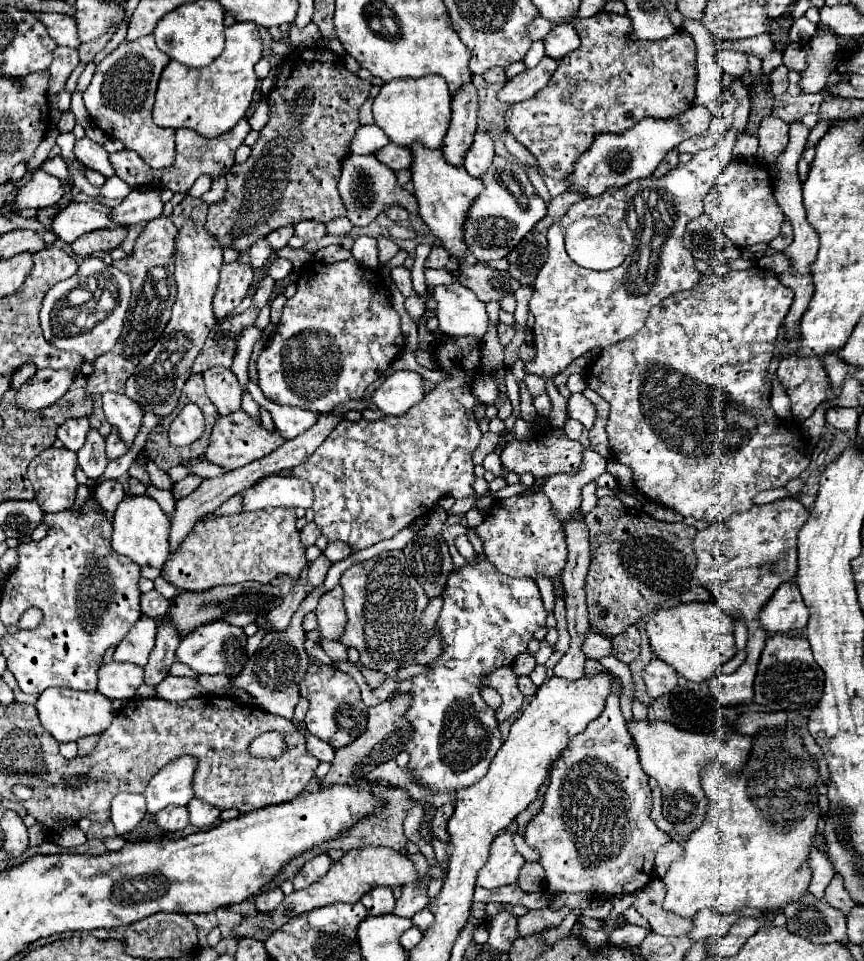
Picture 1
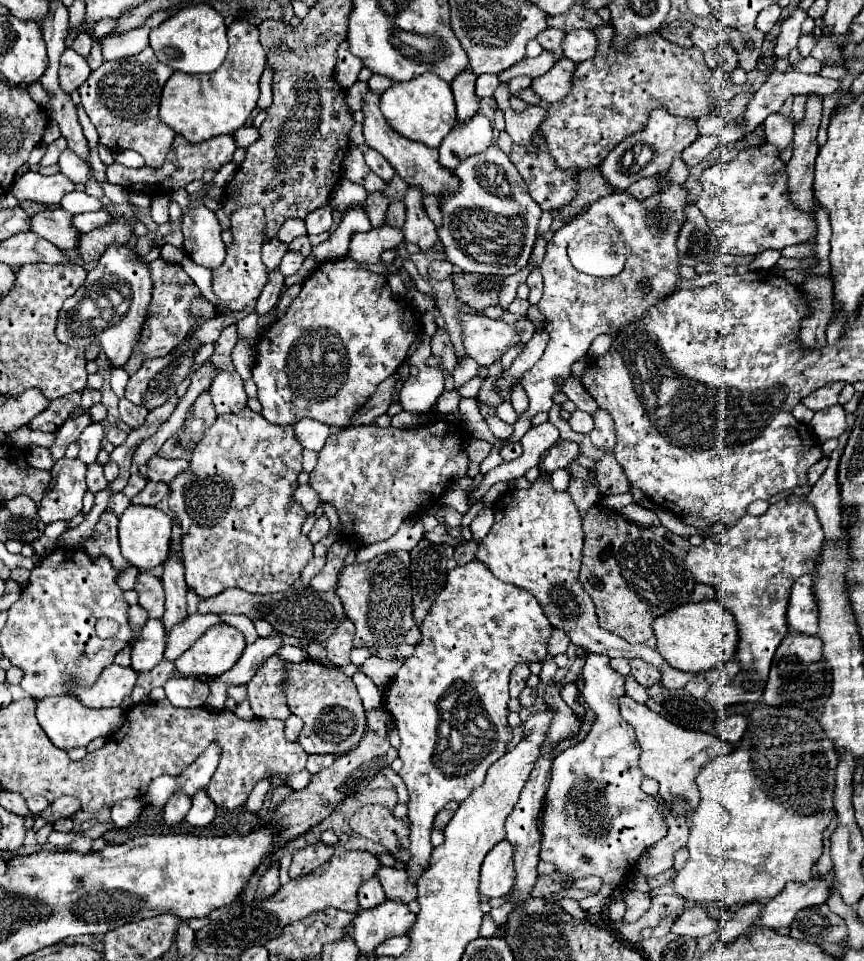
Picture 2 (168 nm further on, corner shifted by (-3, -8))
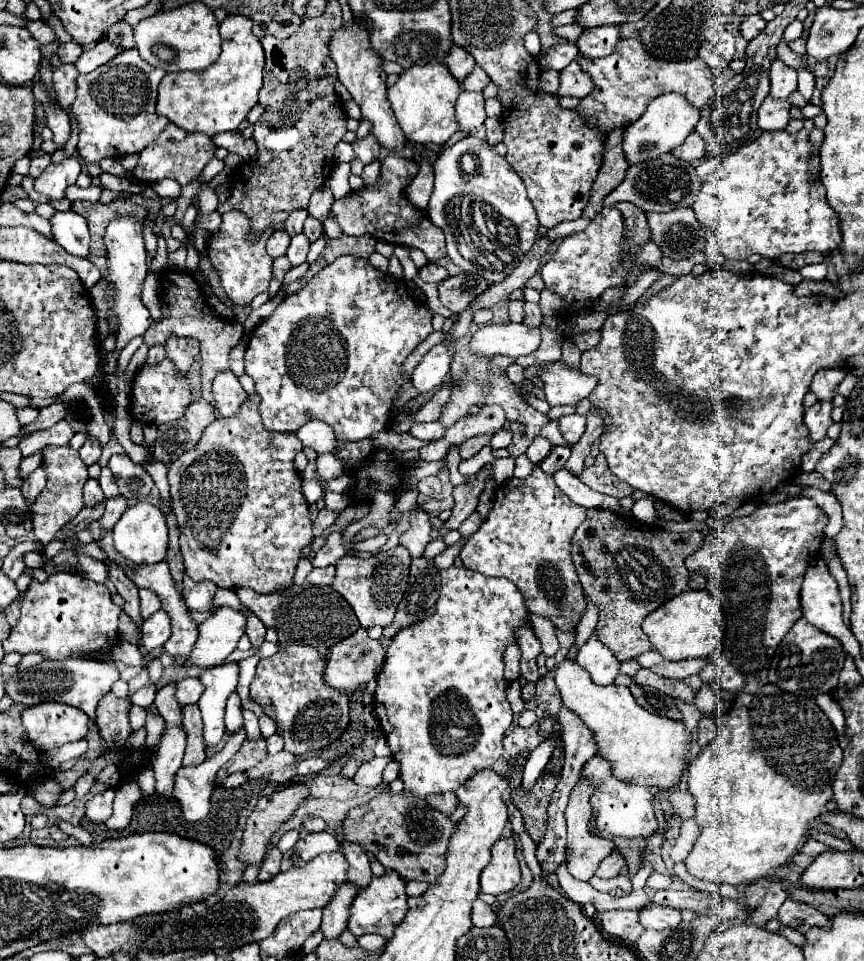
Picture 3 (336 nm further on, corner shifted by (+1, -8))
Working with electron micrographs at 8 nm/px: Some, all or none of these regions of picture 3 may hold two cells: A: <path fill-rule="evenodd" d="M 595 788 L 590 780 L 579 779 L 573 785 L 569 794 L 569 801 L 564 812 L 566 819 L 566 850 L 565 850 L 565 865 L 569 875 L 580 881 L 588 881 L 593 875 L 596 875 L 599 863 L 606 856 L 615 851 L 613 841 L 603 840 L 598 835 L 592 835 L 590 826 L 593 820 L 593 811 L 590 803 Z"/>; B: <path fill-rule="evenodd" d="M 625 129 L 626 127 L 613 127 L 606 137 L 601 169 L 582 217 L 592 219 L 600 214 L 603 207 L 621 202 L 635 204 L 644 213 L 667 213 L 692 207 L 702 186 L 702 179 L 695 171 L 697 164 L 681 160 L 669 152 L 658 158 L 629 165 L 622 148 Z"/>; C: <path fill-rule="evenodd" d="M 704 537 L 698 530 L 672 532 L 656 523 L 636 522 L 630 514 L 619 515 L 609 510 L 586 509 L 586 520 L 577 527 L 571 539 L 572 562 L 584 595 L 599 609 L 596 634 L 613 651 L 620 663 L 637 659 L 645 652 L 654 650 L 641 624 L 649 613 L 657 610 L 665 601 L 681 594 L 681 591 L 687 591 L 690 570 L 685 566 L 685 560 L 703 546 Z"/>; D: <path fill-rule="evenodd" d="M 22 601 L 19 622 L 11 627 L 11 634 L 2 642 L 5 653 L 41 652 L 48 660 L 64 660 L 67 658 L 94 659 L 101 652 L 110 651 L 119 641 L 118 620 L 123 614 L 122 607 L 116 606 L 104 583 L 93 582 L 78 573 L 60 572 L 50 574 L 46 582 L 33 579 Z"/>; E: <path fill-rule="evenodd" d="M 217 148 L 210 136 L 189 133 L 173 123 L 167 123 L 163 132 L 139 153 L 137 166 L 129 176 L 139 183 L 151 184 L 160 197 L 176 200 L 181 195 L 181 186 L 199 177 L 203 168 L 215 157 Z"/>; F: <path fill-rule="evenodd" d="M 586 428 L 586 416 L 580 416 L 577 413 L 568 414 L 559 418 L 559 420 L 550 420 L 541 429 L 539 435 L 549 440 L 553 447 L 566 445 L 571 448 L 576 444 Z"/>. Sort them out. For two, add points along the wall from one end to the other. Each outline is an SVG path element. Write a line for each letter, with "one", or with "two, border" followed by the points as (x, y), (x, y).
A: one
B: two, border (630, 165), (623, 179), (603, 199), (604, 206)
C: one
D: one
E: two, border (150, 183), (156, 179), (169, 177), (181, 185)
F: two, border (557, 421), (558, 431), (561, 436), (571, 444)

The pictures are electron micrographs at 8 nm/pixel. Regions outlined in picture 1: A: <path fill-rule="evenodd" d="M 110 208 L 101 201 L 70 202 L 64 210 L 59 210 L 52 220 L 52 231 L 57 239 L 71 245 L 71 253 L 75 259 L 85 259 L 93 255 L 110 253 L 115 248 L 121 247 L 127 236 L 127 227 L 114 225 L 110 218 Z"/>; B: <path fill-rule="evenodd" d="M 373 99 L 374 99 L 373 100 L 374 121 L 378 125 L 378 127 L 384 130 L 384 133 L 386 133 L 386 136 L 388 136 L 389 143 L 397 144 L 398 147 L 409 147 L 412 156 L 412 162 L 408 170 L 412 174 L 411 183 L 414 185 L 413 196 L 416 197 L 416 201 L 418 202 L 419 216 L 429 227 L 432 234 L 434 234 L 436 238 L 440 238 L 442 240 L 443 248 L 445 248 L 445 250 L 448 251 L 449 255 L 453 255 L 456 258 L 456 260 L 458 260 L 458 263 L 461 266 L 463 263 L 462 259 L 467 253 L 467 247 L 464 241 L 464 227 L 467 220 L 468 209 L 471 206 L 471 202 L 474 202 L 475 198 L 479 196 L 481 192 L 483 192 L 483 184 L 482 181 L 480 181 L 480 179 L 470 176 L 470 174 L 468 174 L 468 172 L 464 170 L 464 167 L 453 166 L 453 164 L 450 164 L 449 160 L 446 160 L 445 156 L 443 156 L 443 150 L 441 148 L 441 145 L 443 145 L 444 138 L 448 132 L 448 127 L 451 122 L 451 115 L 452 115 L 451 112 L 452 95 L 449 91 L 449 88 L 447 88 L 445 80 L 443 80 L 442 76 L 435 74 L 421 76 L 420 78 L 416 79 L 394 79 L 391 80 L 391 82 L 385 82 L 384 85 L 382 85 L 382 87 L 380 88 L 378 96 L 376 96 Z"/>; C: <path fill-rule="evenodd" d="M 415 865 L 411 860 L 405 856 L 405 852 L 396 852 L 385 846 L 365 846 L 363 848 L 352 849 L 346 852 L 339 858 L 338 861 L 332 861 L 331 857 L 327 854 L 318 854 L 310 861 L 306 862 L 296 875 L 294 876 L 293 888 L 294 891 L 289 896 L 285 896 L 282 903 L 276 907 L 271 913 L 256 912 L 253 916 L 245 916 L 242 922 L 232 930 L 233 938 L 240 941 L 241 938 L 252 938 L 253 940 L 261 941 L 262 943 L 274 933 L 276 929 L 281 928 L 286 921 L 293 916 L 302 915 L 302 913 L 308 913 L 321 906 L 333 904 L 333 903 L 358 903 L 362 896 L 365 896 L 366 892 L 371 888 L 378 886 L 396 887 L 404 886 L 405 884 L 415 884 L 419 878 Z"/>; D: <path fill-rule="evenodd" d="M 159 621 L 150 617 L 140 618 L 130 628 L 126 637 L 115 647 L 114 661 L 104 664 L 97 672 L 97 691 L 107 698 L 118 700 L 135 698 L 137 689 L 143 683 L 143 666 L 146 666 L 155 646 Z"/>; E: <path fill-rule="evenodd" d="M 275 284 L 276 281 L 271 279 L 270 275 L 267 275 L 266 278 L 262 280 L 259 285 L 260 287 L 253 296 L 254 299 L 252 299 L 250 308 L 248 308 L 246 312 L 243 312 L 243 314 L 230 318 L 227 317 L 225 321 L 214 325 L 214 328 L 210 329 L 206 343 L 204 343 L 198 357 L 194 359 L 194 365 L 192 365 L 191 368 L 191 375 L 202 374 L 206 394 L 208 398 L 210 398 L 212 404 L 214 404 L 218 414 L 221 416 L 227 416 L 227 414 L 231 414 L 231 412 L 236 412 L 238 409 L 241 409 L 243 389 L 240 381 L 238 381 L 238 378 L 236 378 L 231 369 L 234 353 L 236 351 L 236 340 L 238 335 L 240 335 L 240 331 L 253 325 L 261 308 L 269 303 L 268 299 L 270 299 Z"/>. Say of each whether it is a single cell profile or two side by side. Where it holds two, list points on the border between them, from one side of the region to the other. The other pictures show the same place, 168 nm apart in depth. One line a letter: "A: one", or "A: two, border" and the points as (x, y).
A: two, border (115, 225), (84, 233), (71, 245)
B: two, border (408, 146), (413, 142), (420, 142), (427, 147), (440, 147)
C: two, border (333, 861), (328, 870), (319, 879), (301, 889), (294, 890)
D: two, border (114, 661), (135, 663), (142, 667)
E: two, border (230, 368), (213, 365), (201, 373)

